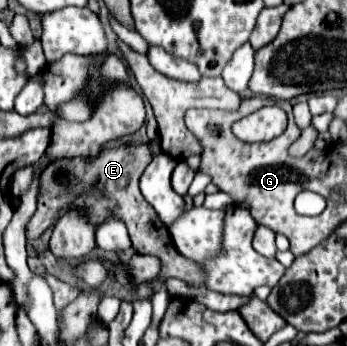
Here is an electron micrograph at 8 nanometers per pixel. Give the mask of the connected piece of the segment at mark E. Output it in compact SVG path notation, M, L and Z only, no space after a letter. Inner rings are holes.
M122 144L116 148L104 148L100 154L96 154L96 158L62 158L50 162L40 174L38 208L26 226L26 238L40 238L48 226L54 226L70 210L86 212L86 218L94 228L104 224L110 216L116 216L126 224L134 250L138 254L150 254L160 260L160 280L180 278L190 286L202 286L196 264L176 250L176 246L170 242L168 228L140 194L138 180L150 162L152 156L146 144Z

